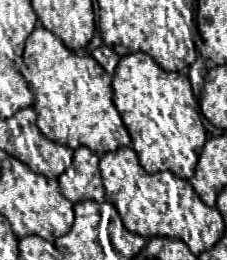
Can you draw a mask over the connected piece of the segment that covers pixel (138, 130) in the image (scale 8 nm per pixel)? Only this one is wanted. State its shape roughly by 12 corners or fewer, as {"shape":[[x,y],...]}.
{"shape":[[120,58],[114,104],[148,174],[192,178],[206,142],[188,76]]}

